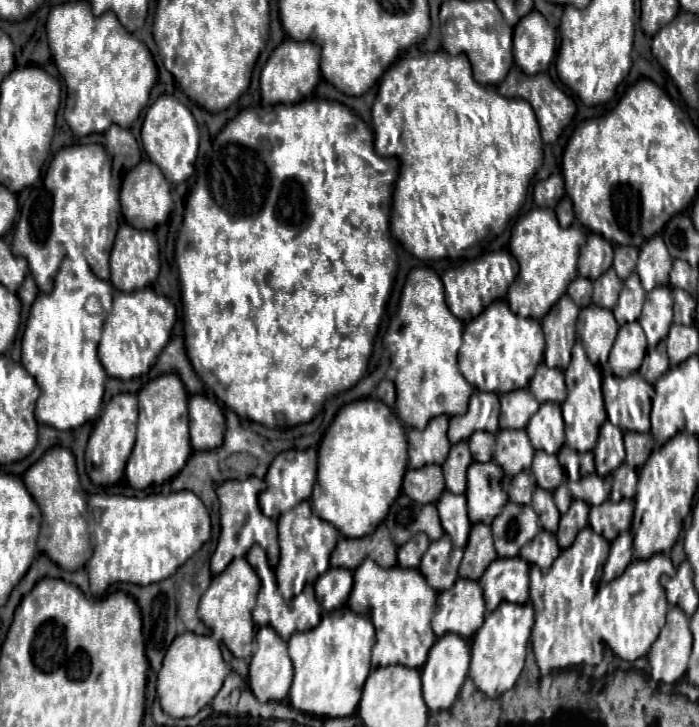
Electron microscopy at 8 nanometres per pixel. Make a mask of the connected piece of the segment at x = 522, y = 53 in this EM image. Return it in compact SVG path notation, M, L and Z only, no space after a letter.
M537 12L523 16L513 30L513 58L525 74L537 74L549 68L555 56L555 30Z

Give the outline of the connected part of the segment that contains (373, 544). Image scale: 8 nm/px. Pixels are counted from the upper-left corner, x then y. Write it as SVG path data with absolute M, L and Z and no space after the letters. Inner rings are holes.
M379 524L373 534L363 536L361 540L341 538L331 554L331 566L355 570L367 558L383 568L391 568L397 564L397 546L391 540L385 524Z

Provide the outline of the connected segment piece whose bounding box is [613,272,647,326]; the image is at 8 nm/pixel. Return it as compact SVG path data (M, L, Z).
M633 272L623 282L623 290L619 294L619 302L613 308L613 314L615 314L615 320L617 320L619 326L623 326L627 322L635 322L639 318L643 302L645 302L645 296L647 296L647 292L641 288L639 276Z

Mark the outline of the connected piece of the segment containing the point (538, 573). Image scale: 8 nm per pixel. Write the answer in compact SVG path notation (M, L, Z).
M587 526L577 534L573 546L561 550L561 556L553 562L553 568L543 572L535 564L531 565L529 600L533 602L535 612L531 644L541 674L583 663L598 665L602 661L603 651L609 647L597 636L591 620L597 589L607 583L597 573L608 556L609 548L609 542Z

